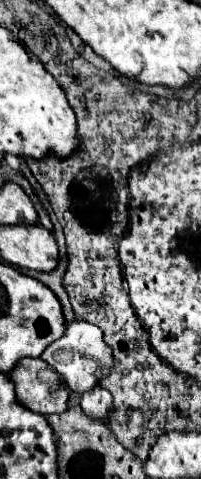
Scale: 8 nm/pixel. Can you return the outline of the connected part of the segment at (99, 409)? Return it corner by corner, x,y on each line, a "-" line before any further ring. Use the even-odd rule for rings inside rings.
94,386
90,392
84,392
80,398
80,406
88,416
94,416
96,420
106,420
108,410
112,404
112,396
106,388
102,386

